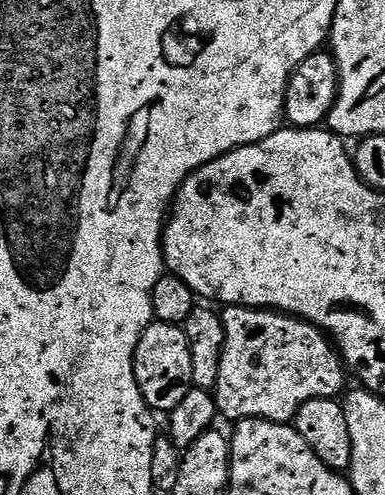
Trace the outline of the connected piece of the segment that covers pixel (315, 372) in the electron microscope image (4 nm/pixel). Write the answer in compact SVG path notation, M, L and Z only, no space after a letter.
M225 306L220 315L225 329L225 343L219 360L215 397L217 413L222 419L230 418L230 423L236 424L245 418L266 418L269 422L289 424L296 419L298 408L307 400L337 398L346 389L347 370L341 355L329 335L318 326L312 326L291 314L253 310L250 306Z

